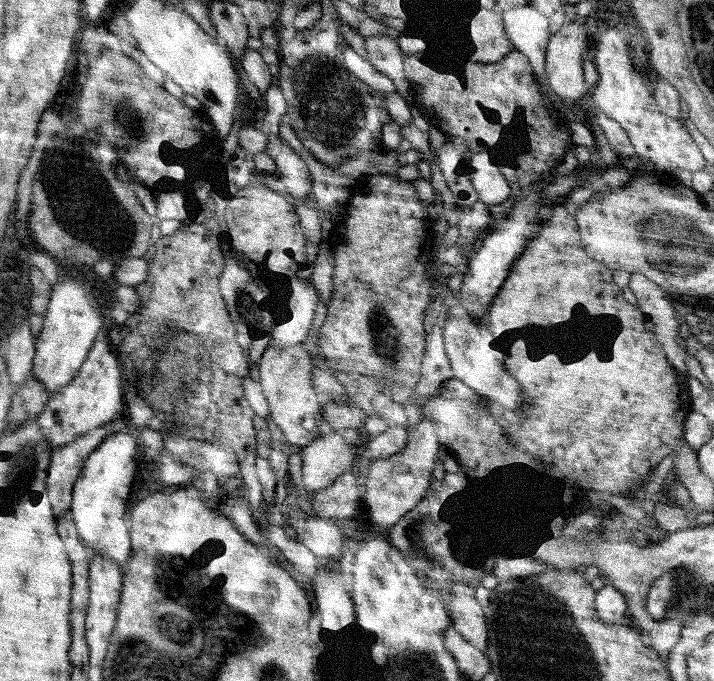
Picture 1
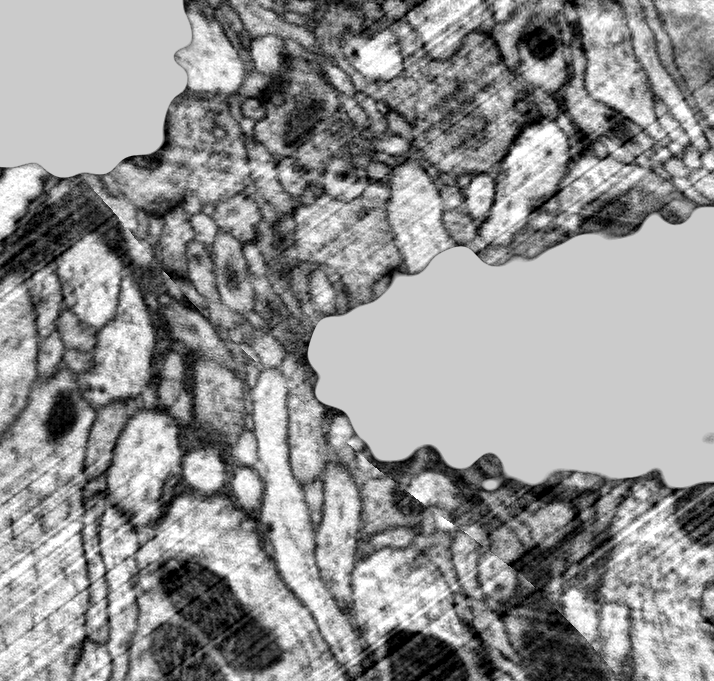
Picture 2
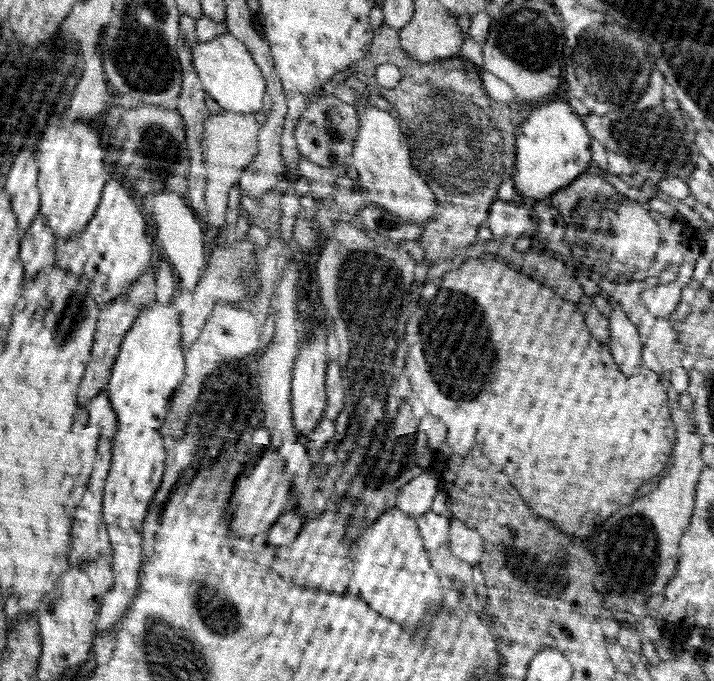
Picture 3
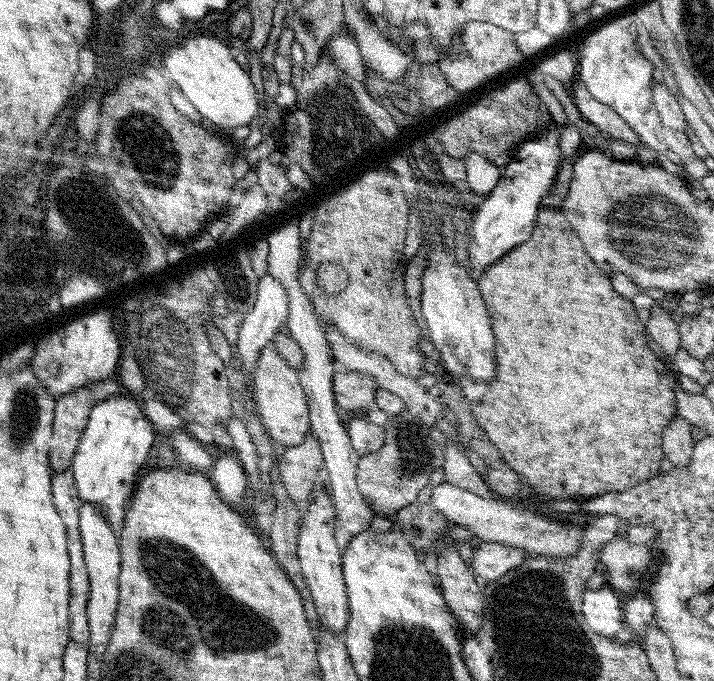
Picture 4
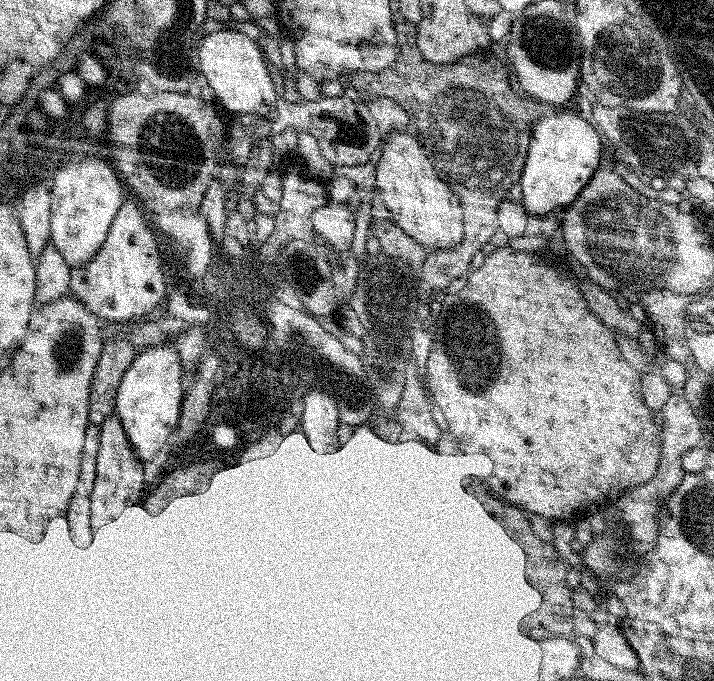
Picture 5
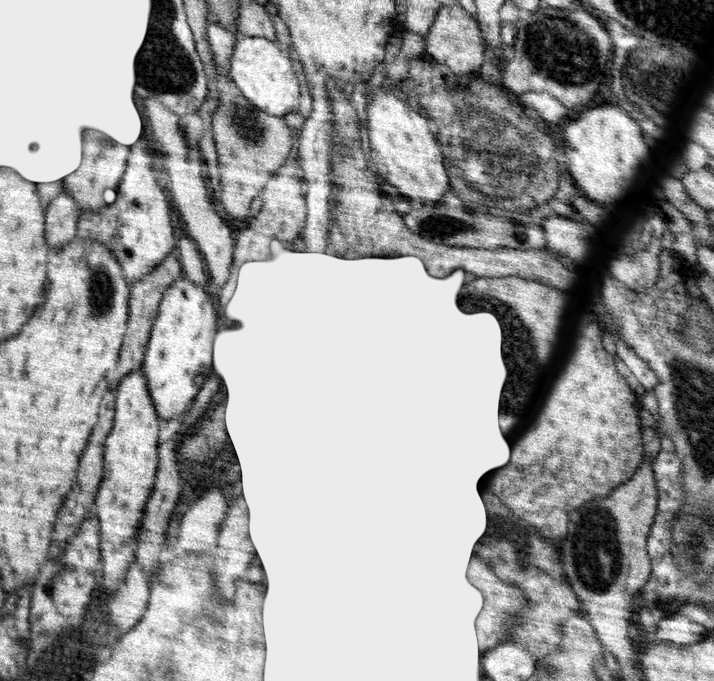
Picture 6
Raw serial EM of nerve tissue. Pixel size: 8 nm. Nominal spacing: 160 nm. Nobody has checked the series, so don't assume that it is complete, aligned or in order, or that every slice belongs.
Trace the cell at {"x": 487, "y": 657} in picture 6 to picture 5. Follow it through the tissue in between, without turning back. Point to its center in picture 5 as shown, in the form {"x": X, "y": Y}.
{"x": 550, "y": 661}

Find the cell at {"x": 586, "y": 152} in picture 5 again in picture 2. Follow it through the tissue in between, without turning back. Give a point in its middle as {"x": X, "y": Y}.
{"x": 529, "y": 177}

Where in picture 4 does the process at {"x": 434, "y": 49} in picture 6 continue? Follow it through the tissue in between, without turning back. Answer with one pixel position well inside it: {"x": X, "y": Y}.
{"x": 488, "y": 52}

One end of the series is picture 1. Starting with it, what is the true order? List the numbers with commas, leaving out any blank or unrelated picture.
1, 4, 2, 5, 3, 6

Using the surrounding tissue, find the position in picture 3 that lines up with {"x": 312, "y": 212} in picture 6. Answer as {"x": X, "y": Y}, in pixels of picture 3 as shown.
{"x": 285, "y": 206}

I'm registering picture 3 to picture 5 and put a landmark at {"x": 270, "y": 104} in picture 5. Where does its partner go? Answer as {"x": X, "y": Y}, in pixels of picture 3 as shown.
{"x": 255, "y": 106}

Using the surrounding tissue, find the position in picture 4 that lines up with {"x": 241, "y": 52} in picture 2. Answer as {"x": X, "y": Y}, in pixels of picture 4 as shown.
{"x": 265, "y": 82}

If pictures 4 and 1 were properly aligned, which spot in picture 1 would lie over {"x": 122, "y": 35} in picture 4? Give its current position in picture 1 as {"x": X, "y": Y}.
{"x": 116, "y": 24}

